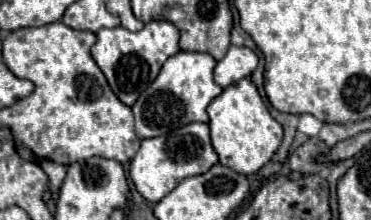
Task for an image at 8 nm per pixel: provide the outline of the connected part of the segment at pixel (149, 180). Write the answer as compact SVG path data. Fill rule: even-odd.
M191 122L183 128L173 130L167 136L141 140L141 148L131 160L129 176L139 194L149 202L159 202L167 196L183 178L205 174L217 162L215 150L209 140L209 126L203 122Z

